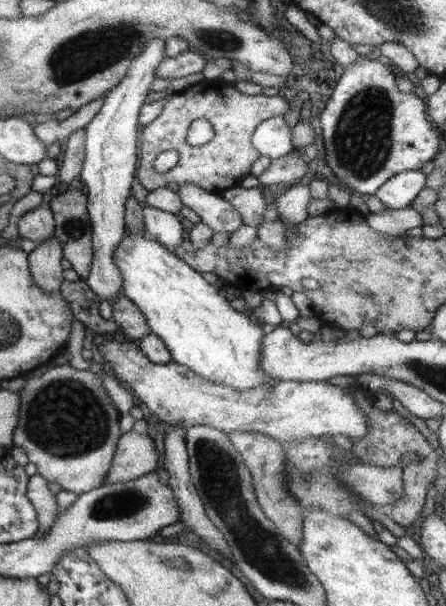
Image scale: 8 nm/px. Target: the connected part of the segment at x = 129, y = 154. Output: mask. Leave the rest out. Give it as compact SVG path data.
M155 37L146 43L145 49L133 59L133 64L129 67L129 72L125 78L121 79L115 87L107 93L104 104L99 113L86 125L85 140L85 161L80 173L81 179L87 185L87 212L92 223L92 248L93 263L86 279L86 284L101 299L111 301L116 293L122 293L122 279L116 263L113 261L113 250L120 244L123 237L126 223L124 216L126 213L126 201L131 193L131 183L135 181L137 169L137 129L139 129L139 118L141 108L148 101L148 95L151 91L151 82L155 81L155 69L163 61L164 57L164 39Z

